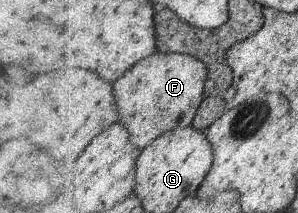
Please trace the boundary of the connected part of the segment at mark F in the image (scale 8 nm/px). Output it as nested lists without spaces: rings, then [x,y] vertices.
[[[159,53],[139,63],[116,82],[121,123],[131,131],[141,151],[167,132],[194,124],[205,101],[206,80],[208,66],[203,60],[186,53]]]

